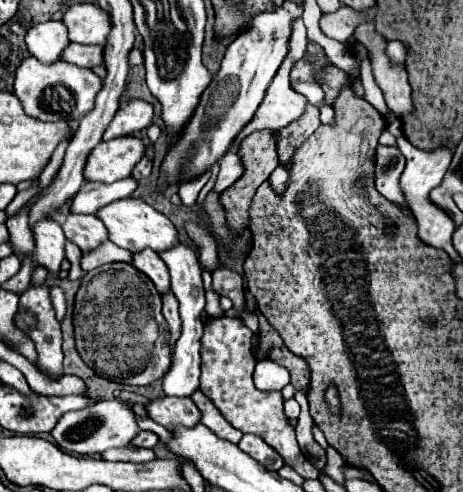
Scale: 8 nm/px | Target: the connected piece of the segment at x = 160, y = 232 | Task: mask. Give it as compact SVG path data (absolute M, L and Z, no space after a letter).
M128 197L128 199L114 201L106 207L102 207L96 215L106 225L108 233L110 233L110 241L116 243L118 247L124 247L124 249L132 251L132 253L140 253L142 249L148 249L148 247L156 253L162 253L162 251L178 245L178 229L174 227L174 223L166 215L152 209L150 205L146 205L140 199Z

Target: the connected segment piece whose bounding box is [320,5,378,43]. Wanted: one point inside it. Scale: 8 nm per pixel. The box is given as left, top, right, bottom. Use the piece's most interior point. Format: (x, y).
(340, 25)

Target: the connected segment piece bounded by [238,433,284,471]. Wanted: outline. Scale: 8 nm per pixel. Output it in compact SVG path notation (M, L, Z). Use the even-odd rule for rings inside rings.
M246 433L240 439L238 447L244 453L248 453L252 459L256 459L260 465L266 465L266 469L270 469L270 471L278 471L284 465L284 459L268 443L264 443L264 439L260 439L258 435Z

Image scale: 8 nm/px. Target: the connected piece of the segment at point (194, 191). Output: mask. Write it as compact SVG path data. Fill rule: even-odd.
M204 173L202 177L198 177L198 179L194 179L194 181L190 181L190 183L182 183L180 185L180 199L182 199L182 203L186 205L186 207L192 207L194 203L196 203L196 195L198 195L198 191L206 185L206 181L210 179L210 173Z

